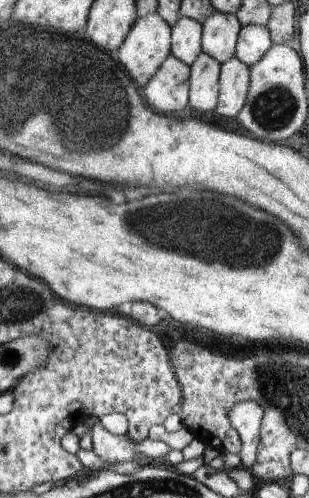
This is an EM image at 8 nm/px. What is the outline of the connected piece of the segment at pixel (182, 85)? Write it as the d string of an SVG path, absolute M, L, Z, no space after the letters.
M173 54L143 88L148 104L164 114L185 110L190 105L191 90L192 68Z

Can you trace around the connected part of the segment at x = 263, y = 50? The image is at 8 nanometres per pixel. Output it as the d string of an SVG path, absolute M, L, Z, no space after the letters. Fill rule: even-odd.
M244 25L236 48L236 56L252 67L257 64L274 45L268 26Z

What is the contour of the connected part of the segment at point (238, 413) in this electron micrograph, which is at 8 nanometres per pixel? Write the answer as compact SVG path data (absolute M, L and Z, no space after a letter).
M254 400L239 402L229 414L233 428L240 432L242 449L237 455L241 458L242 467L247 470L251 470L258 459L263 417L264 408Z

